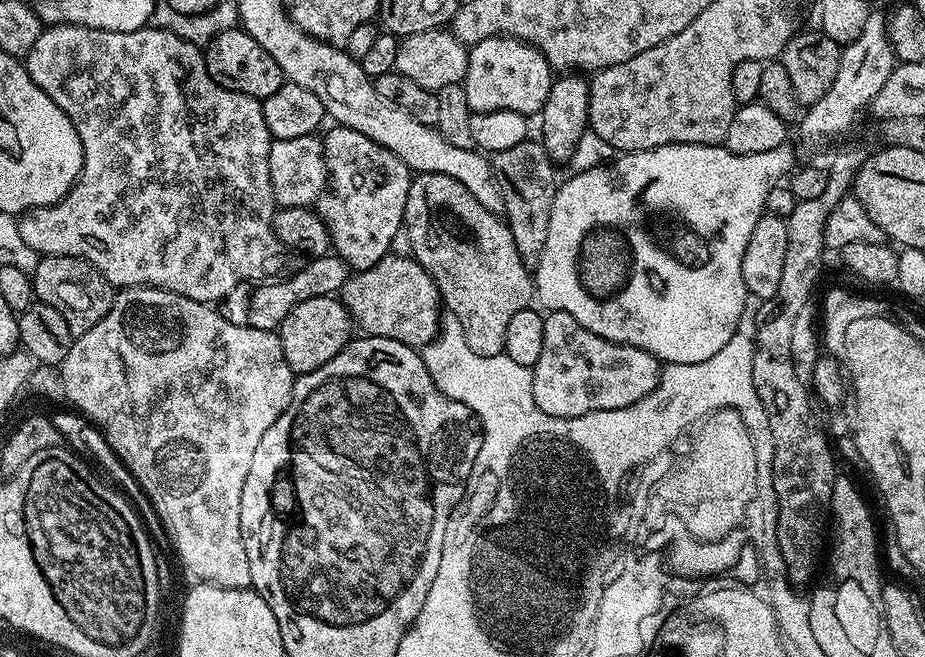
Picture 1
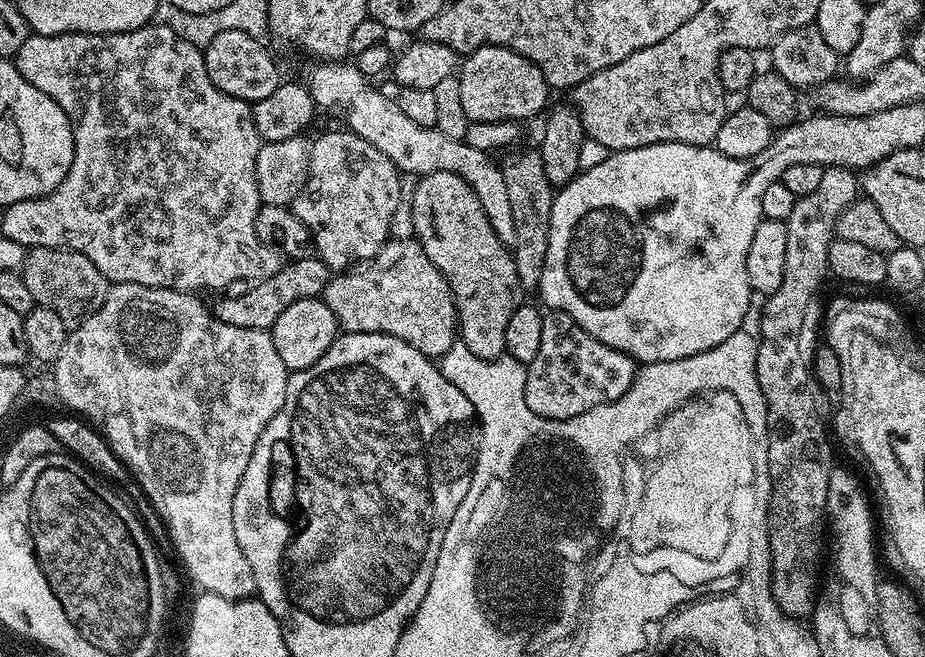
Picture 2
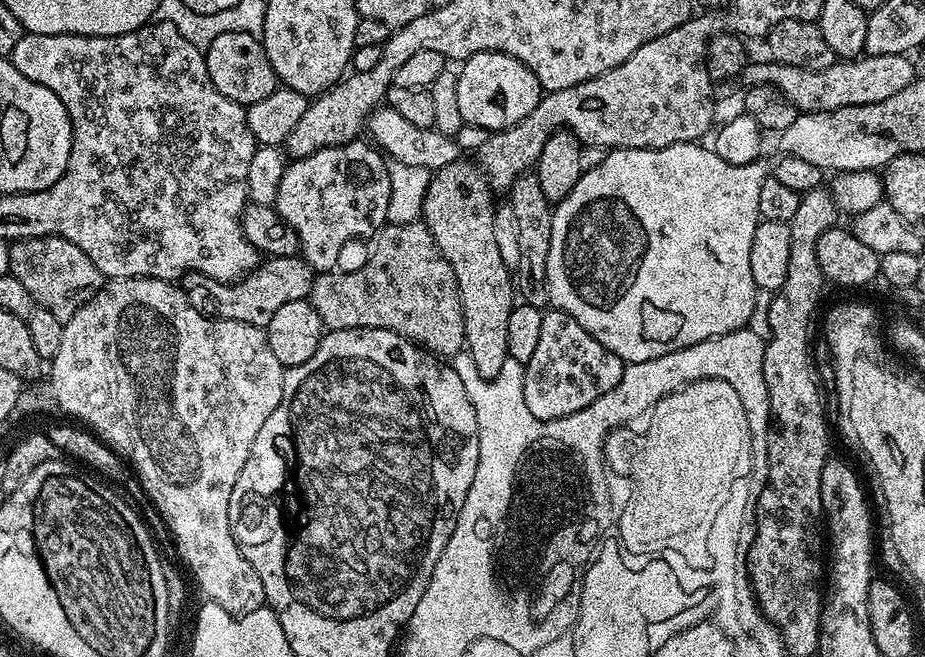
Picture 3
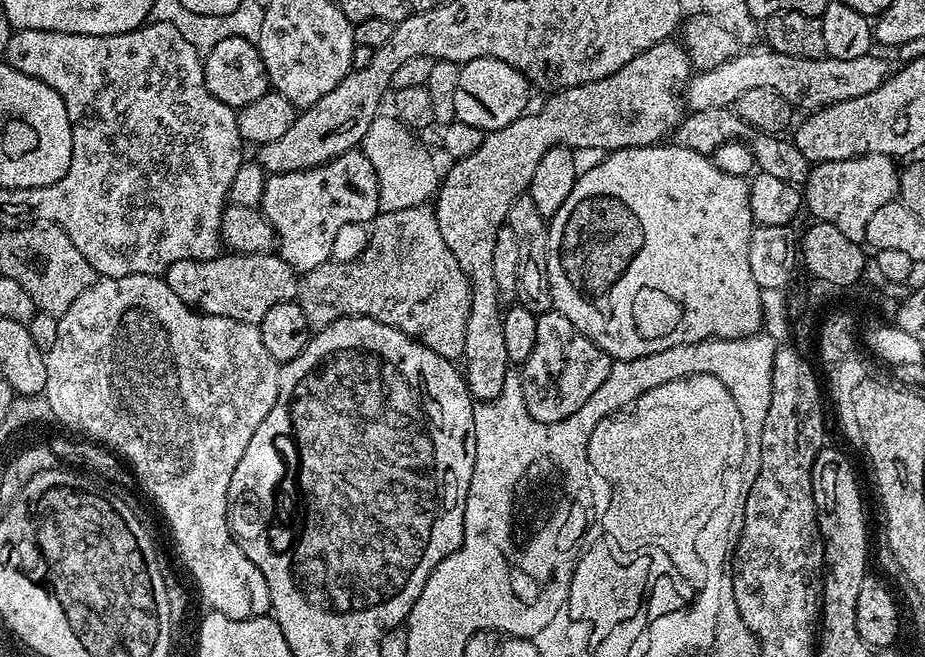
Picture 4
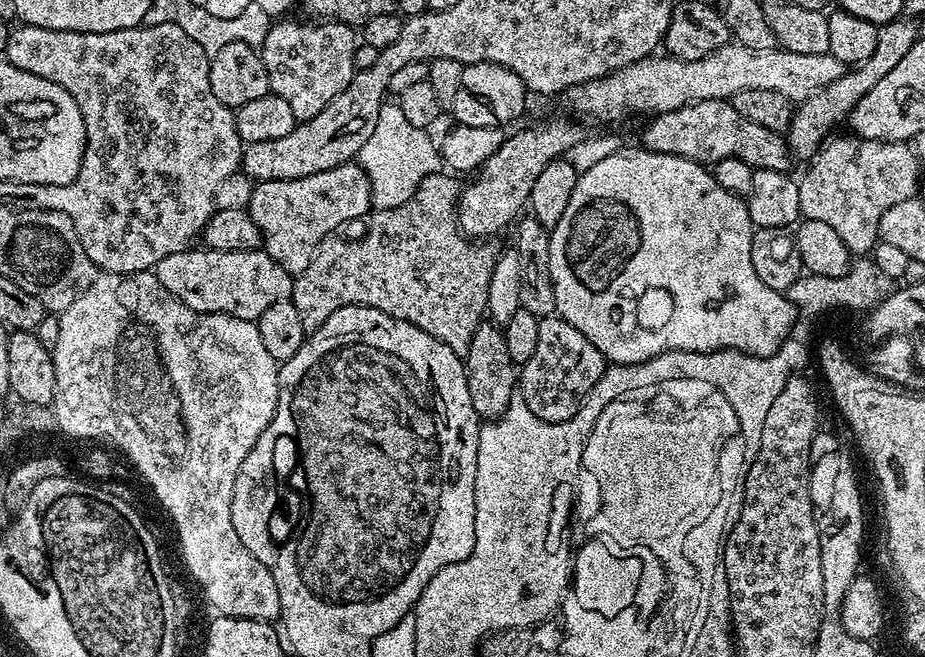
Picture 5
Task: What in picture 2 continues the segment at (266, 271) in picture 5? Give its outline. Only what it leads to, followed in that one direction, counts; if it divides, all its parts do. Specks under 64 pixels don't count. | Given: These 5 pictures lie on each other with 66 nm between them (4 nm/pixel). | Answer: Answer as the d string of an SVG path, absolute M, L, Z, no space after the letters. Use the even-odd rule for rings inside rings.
M310 255L303 260L292 260L280 267L278 274L265 280L255 281L251 286L245 287L248 289L241 296L232 296L229 300L222 301L217 308L214 308L214 315L230 326L271 330L274 322L278 322L278 314L282 314L286 306L302 298L319 297L324 287L328 285L329 279L330 269L315 255Z

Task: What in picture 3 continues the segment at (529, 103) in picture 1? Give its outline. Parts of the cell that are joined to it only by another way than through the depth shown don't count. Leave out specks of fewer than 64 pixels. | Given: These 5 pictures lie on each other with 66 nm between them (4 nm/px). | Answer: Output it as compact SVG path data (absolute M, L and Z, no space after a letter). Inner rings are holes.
M483 52L474 54L469 60L463 61L456 72L458 82L458 110L462 114L464 123L473 124L479 128L488 129L489 133L501 132L504 128L514 126L538 106L542 95L542 89L538 78L518 58L510 58L510 54L501 52Z

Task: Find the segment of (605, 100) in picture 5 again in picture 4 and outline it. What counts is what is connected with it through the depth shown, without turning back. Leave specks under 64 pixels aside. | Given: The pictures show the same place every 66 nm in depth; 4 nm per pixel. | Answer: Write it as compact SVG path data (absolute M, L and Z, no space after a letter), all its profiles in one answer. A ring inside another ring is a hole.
M741 50L737 52L734 58L730 58L730 62L722 62L722 66L714 66L714 70L696 72L687 81L682 92L687 107L693 112L710 110L711 108L727 108L735 105L736 100L742 98L742 94L746 94L746 90L773 88L778 94L782 94L782 98L786 98L789 104L793 106L801 104L802 107L808 108L804 110L815 110L829 107L850 98L858 98L862 94L870 94L870 90L878 90L878 86L882 86L884 80L888 79L890 75L890 67L888 68L887 62L882 57L876 56L877 54L869 54L862 58L834 58L825 55L819 60L811 60L810 58L794 58L790 54L771 50L752 51L756 50Z

